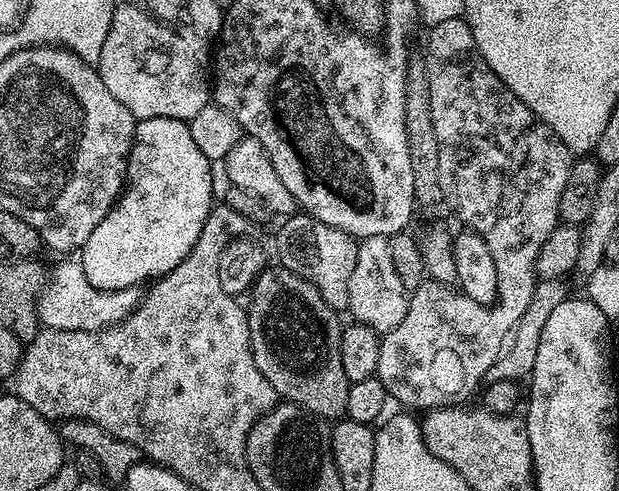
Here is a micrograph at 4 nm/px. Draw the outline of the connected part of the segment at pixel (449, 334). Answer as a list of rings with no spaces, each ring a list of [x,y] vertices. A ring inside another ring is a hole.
[[[462,16],[448,18],[448,22],[429,25],[427,32],[430,33],[426,36],[424,63],[426,77],[428,78],[428,90],[432,98],[432,122],[436,122],[436,142],[440,142],[440,186],[442,187],[444,204],[445,207],[450,207],[460,219],[467,220],[470,223],[467,225],[482,226],[478,224],[490,224],[488,239],[491,248],[494,249],[494,261],[496,262],[496,274],[498,275],[498,297],[494,299],[491,305],[474,302],[472,298],[465,296],[461,290],[455,290],[449,283],[433,278],[423,280],[417,290],[409,293],[410,305],[404,314],[404,318],[400,318],[400,326],[396,326],[392,331],[382,336],[380,362],[378,363],[376,375],[378,381],[386,388],[387,397],[391,401],[399,400],[400,403],[407,404],[405,407],[410,410],[415,410],[414,408],[429,410],[431,408],[462,406],[469,401],[466,399],[474,391],[474,395],[479,391],[480,385],[486,380],[486,375],[492,366],[492,362],[496,362],[496,354],[500,354],[500,345],[503,344],[504,337],[513,330],[516,322],[520,322],[520,317],[524,315],[524,310],[528,310],[528,302],[532,302],[536,273],[538,271],[538,255],[544,246],[544,242],[548,242],[552,230],[559,227],[560,194],[564,194],[564,186],[570,177],[570,165],[572,163],[572,154],[568,150],[568,146],[564,146],[564,142],[560,142],[557,134],[544,121],[538,120],[536,114],[532,114],[532,110],[528,110],[528,106],[524,106],[524,102],[520,102],[520,98],[516,98],[516,94],[512,94],[512,90],[508,90],[508,86],[504,86],[504,82],[488,66],[488,62],[484,62],[484,58],[476,46],[476,38],[472,38],[472,30],[467,20]]]

